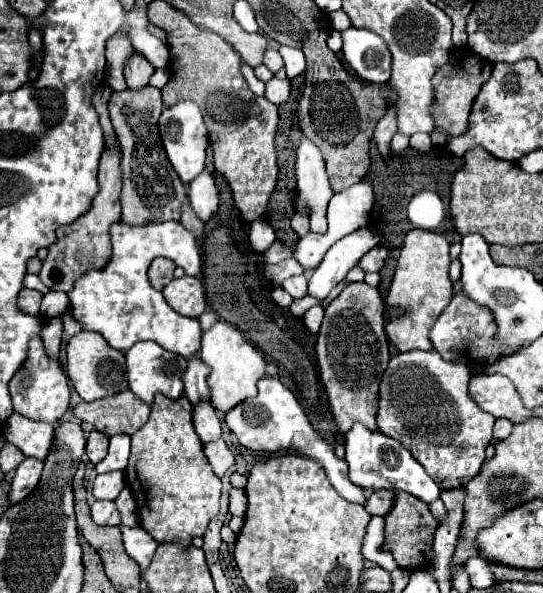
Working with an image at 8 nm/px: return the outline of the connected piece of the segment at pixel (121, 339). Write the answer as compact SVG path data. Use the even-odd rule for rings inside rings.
M121 221L112 224L110 235L112 246L112 260L110 260L110 264L104 270L90 270L90 272L86 272L82 278L79 278L74 283L74 290L70 290L68 293L72 315L82 322L84 330L100 332L106 338L106 342L112 348L116 348L116 350L128 350L128 348L132 348L140 340L154 340L160 346L164 346L166 350L170 350L174 354L180 354L184 358L196 354L200 350L200 336L202 336L198 320L192 320L192 318L186 318L186 316L180 316L178 312L174 312L166 304L162 292L154 290L150 286L148 276L146 276L146 270L148 270L150 262L154 258L158 258L158 256L170 258L176 266L184 268L184 272L188 276L198 276L202 272L202 258L200 258L196 236L188 228L184 228L180 222L128 226Z

